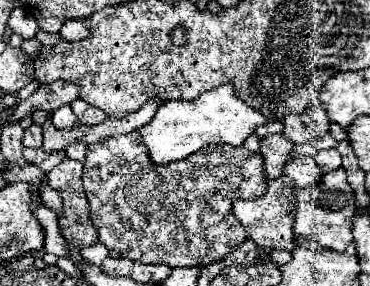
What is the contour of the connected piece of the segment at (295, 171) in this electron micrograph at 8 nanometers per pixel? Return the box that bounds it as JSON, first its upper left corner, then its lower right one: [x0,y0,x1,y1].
[287,155,323,189]

